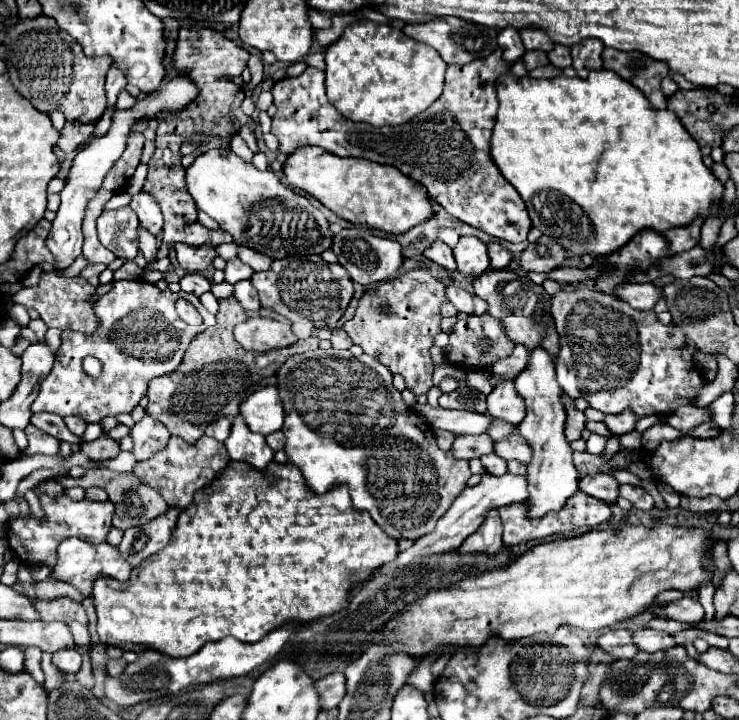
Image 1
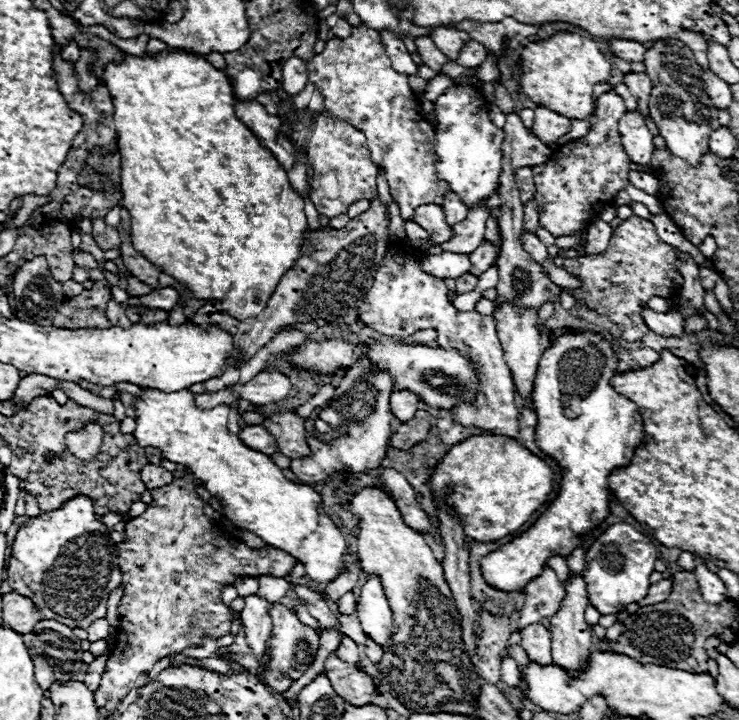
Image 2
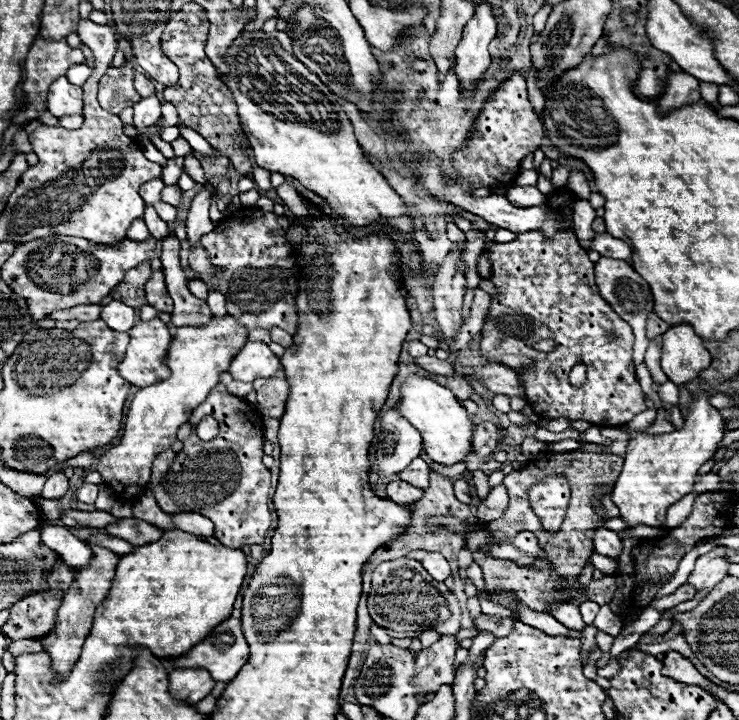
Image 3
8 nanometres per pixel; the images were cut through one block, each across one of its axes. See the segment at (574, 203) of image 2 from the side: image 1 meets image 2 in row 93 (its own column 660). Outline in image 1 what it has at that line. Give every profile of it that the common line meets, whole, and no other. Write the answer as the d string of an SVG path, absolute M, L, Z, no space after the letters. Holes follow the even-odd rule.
M684 596L682 600L670 602L670 604L666 604L666 606L654 604L652 610L654 610L656 614L662 614L662 616L674 618L674 620L678 620L678 622L686 622L686 624L698 624L698 622L704 618L704 608L702 608L700 602L694 600L692 596Z

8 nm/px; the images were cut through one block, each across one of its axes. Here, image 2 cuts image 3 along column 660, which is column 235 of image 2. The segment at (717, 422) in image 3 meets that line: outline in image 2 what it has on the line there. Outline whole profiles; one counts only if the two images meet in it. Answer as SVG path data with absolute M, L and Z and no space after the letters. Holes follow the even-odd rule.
M142 388L134 398L138 446L154 446L164 458L190 468L214 498L220 500L222 512L234 522L236 528L252 530L266 544L292 554L306 566L306 576L314 582L332 582L342 566L346 542L336 524L328 518L322 506L322 496L306 486L284 478L282 470L270 456L250 450L226 428L230 406L220 404L212 410L200 410L194 404L194 392L160 392ZM192 402L192 404L190 404ZM194 450L194 452L192 452Z

